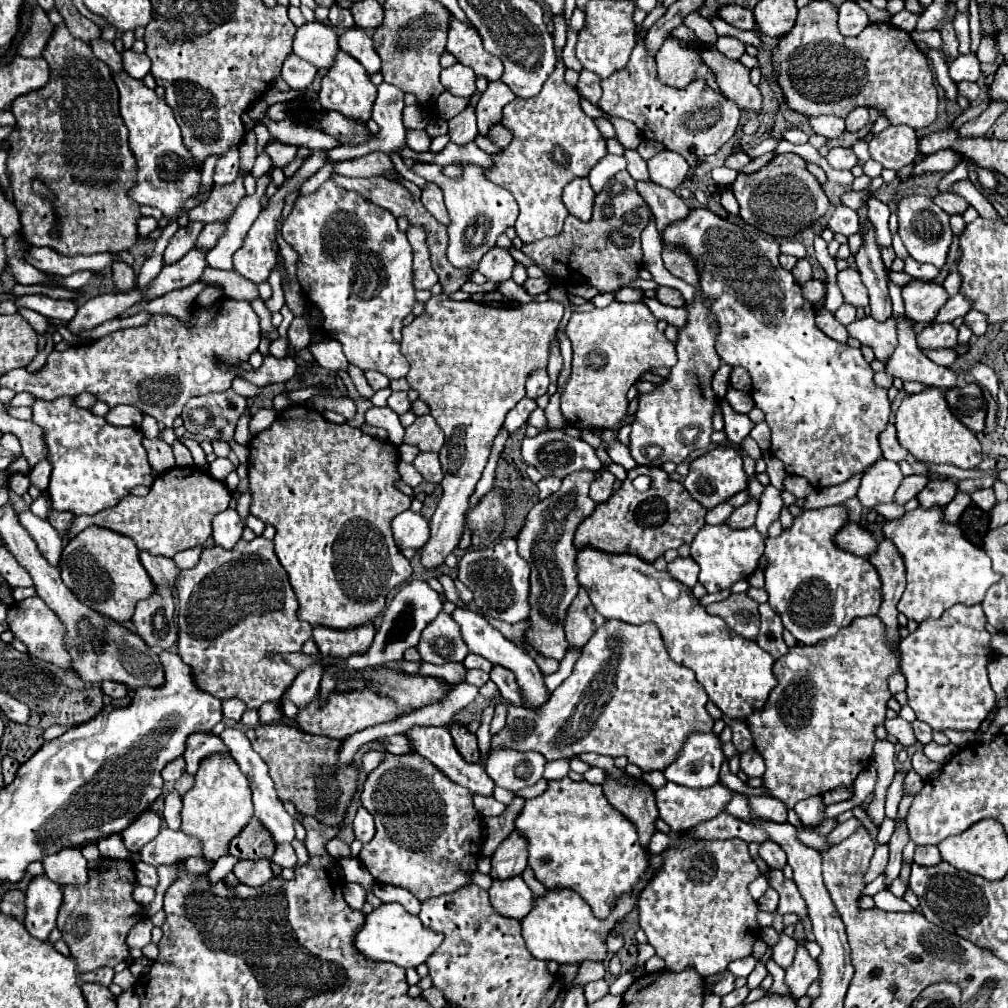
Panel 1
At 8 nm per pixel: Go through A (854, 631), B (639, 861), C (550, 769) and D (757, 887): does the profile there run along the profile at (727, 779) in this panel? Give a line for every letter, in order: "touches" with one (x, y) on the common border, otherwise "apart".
A: touches (765, 789)
B: apart
C: apart
D: apart

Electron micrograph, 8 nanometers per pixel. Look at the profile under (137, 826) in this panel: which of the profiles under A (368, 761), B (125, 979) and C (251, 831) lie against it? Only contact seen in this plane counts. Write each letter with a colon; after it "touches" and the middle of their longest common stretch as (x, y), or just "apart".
A: apart
B: apart
C: apart

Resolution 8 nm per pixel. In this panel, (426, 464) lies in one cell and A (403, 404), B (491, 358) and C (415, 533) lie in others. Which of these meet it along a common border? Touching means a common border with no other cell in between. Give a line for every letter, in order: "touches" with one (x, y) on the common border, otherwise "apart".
A: apart
B: touches (441, 467)
C: apart

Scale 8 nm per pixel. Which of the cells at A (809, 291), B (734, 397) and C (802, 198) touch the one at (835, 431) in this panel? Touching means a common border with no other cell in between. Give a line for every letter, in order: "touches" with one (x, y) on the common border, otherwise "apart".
A: touches (805, 298)
B: touches (752, 399)
C: touches (763, 232)

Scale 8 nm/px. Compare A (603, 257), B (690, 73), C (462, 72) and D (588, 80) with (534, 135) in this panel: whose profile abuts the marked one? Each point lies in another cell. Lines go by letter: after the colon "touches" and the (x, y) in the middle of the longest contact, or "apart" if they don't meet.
A: touches (550, 237)
B: apart
C: apart
D: touches (576, 90)

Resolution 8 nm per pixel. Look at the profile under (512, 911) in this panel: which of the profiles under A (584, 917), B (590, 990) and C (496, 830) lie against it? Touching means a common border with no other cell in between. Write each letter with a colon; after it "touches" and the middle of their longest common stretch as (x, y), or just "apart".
A: touches (530, 911)
B: apart
C: apart

